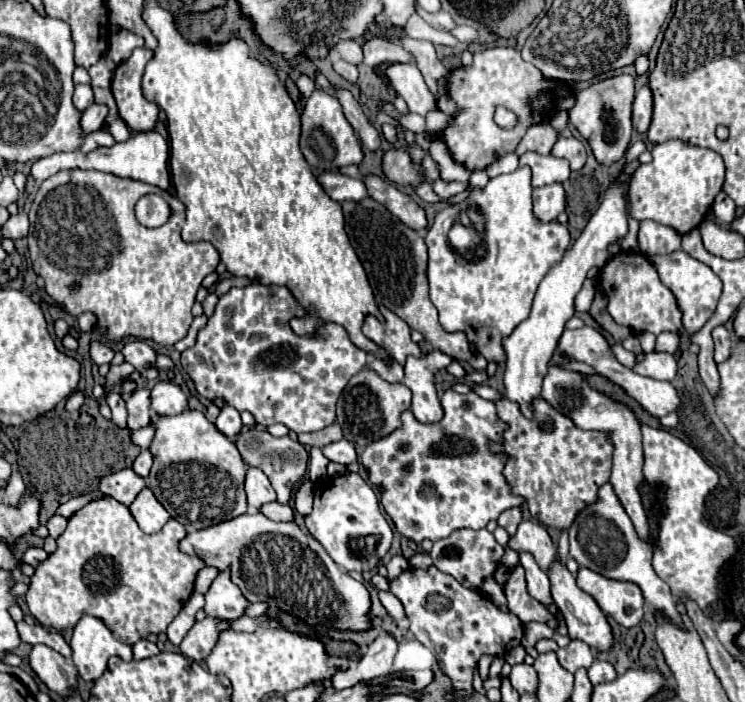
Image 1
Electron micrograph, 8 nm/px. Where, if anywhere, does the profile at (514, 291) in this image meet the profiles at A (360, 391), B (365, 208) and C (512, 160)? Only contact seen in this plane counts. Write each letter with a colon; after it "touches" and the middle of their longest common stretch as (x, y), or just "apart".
A: apart
B: touches (434, 304)
C: touches (504, 174)

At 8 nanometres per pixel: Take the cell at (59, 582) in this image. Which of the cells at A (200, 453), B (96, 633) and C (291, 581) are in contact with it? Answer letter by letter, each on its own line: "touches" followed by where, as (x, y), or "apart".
A: touches (180, 524)
B: touches (105, 623)
C: touches (188, 553)

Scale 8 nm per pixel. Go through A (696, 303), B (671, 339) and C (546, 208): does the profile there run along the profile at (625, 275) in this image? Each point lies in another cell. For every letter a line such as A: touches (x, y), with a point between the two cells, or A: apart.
A: touches (670, 290)
B: touches (668, 331)
C: apart

